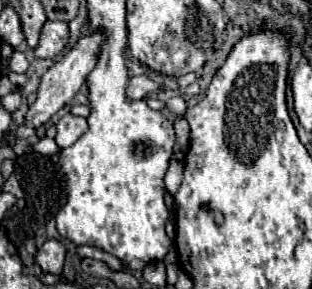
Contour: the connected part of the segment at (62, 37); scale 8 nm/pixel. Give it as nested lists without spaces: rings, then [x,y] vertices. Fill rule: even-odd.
[[[55,20],[55,22],[45,22],[41,30],[41,40],[39,46],[35,48],[37,58],[53,58],[57,56],[69,42],[69,26],[67,22]]]

